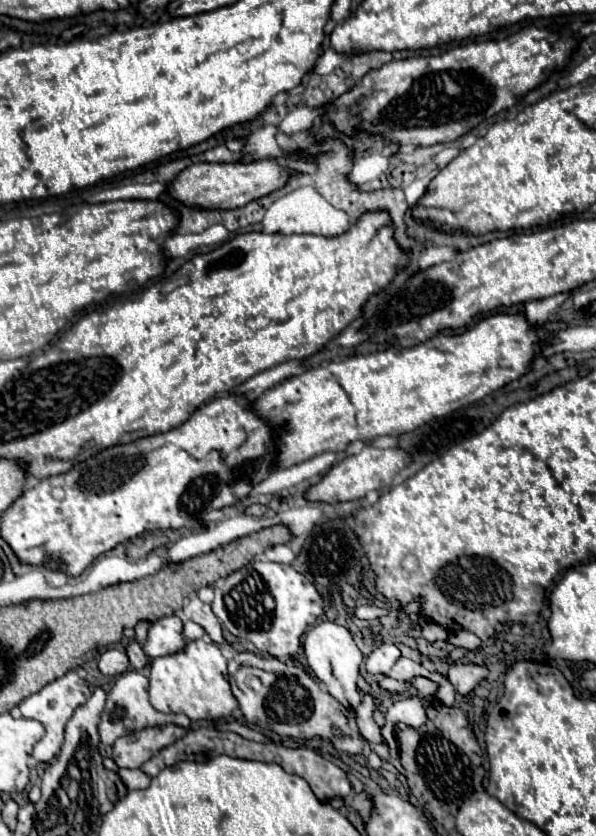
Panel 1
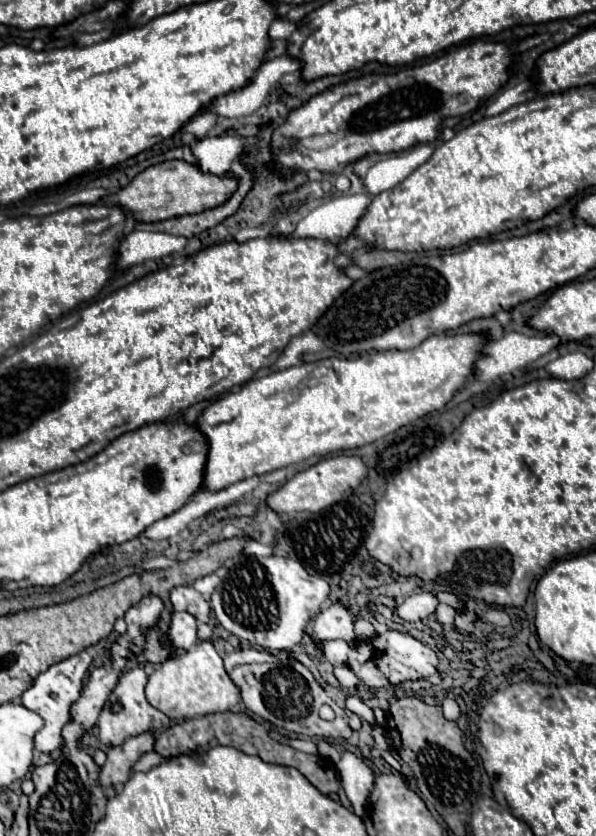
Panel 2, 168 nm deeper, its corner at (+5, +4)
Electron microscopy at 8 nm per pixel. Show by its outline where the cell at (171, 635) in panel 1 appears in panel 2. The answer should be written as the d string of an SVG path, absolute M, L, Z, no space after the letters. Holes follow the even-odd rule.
M173 611L173 617L171 617L171 623L169 623L169 629L167 629L165 637L167 637L167 643L169 643L173 649L183 649L183 651L187 651L187 649L193 647L195 641L197 641L195 617L189 615L189 613Z

